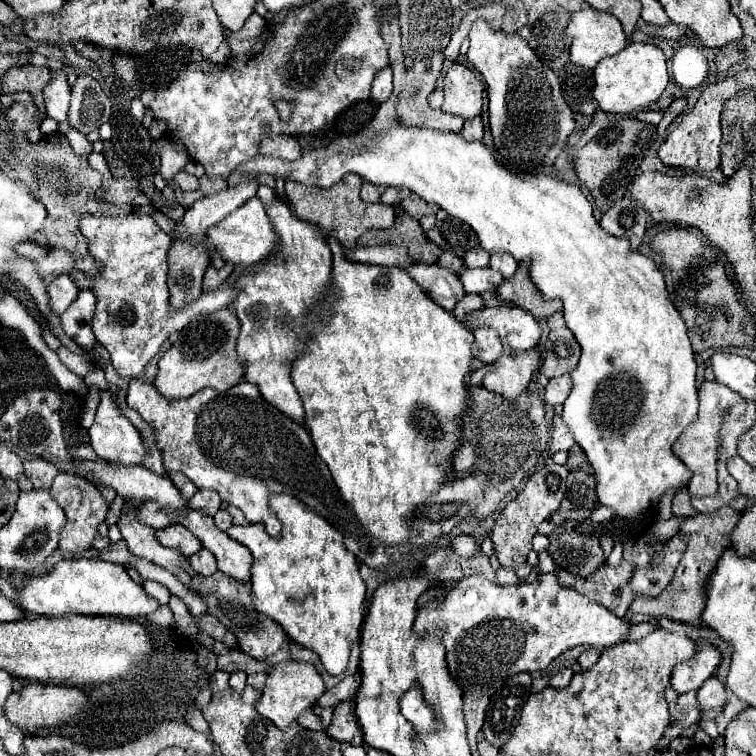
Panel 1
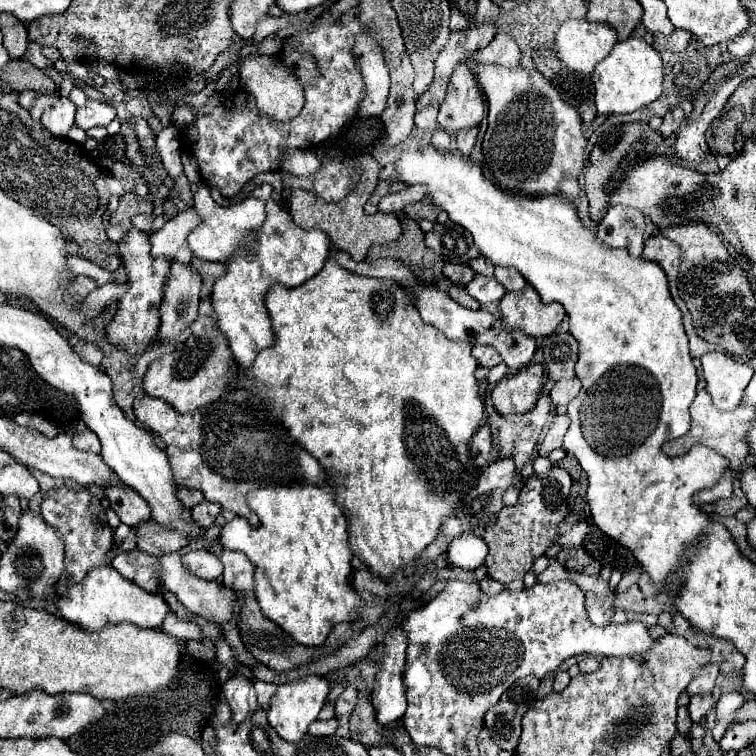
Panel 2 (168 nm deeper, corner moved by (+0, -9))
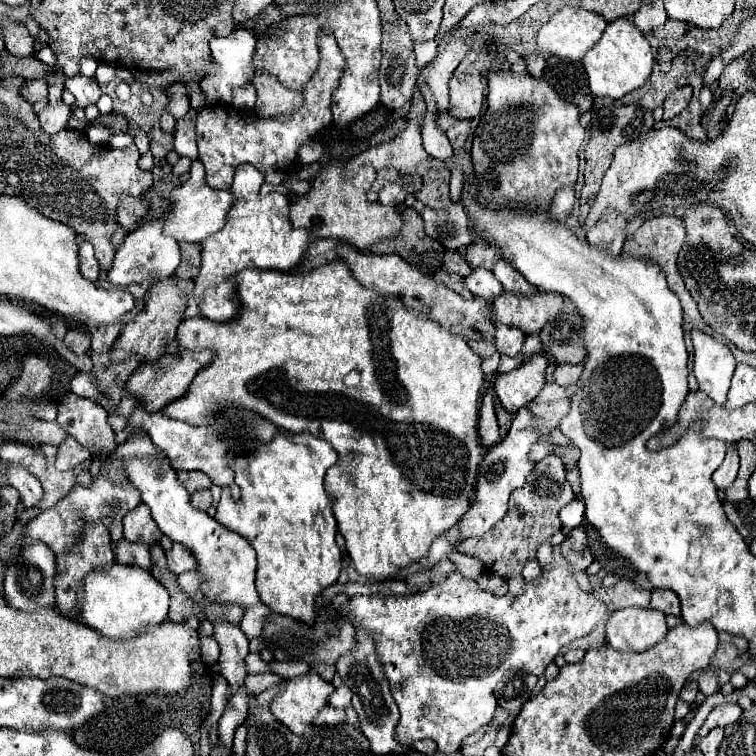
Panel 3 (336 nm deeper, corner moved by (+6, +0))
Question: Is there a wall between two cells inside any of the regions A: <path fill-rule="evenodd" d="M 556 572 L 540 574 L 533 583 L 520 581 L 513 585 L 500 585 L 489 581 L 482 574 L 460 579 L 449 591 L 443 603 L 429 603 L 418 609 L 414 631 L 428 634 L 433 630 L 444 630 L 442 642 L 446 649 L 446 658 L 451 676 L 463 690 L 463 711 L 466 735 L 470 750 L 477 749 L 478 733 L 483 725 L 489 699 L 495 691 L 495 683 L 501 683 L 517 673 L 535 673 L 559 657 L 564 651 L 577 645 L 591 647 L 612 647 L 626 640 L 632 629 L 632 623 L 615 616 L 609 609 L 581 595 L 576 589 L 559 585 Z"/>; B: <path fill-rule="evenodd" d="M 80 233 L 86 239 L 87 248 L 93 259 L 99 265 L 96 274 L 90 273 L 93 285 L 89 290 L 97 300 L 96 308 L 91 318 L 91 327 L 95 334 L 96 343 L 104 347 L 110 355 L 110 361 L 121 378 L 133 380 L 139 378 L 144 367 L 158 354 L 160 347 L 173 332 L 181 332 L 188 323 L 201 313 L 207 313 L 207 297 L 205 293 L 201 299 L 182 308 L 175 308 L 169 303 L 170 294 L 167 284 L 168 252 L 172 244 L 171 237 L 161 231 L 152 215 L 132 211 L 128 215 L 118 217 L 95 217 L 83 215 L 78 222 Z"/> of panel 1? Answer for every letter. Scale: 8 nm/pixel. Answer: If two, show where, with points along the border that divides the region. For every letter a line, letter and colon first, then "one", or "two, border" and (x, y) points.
A: one
B: one

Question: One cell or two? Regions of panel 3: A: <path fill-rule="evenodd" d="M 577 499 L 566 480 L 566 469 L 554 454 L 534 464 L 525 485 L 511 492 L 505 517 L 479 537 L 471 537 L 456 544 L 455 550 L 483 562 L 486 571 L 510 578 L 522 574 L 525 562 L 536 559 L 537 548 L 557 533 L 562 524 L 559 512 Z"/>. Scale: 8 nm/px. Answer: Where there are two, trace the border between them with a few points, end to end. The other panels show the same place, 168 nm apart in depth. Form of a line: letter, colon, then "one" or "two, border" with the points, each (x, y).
A: one

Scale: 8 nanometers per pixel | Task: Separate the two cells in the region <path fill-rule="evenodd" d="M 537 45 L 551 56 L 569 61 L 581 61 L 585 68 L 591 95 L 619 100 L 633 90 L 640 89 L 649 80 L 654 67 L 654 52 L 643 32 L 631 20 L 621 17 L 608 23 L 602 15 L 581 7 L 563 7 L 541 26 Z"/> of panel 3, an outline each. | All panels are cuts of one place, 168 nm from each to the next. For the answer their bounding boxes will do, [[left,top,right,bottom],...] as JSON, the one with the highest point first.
[[537,7,608,61],[583,17,654,100]]

